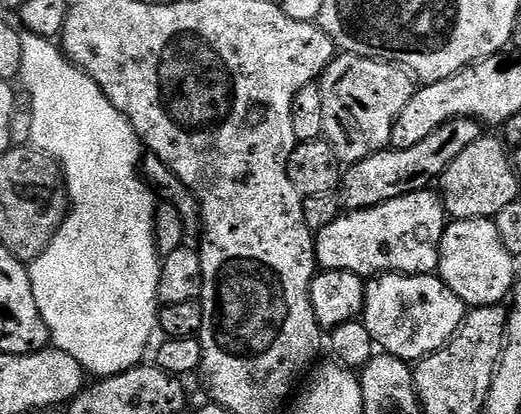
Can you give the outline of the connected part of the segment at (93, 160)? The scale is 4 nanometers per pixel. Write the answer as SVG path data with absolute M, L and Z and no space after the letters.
M28 34L22 35L21 41L23 62L19 80L25 83L33 99L31 144L59 165L71 205L47 250L28 265L35 306L39 306L52 347L60 352L78 358L97 356L98 366L109 368L105 370L136 368L144 361L141 359L153 332L155 336L159 311L157 287L161 273L153 217L159 200L154 189L143 179L143 145L133 133L129 120L111 106L97 83L76 68L54 41Z

